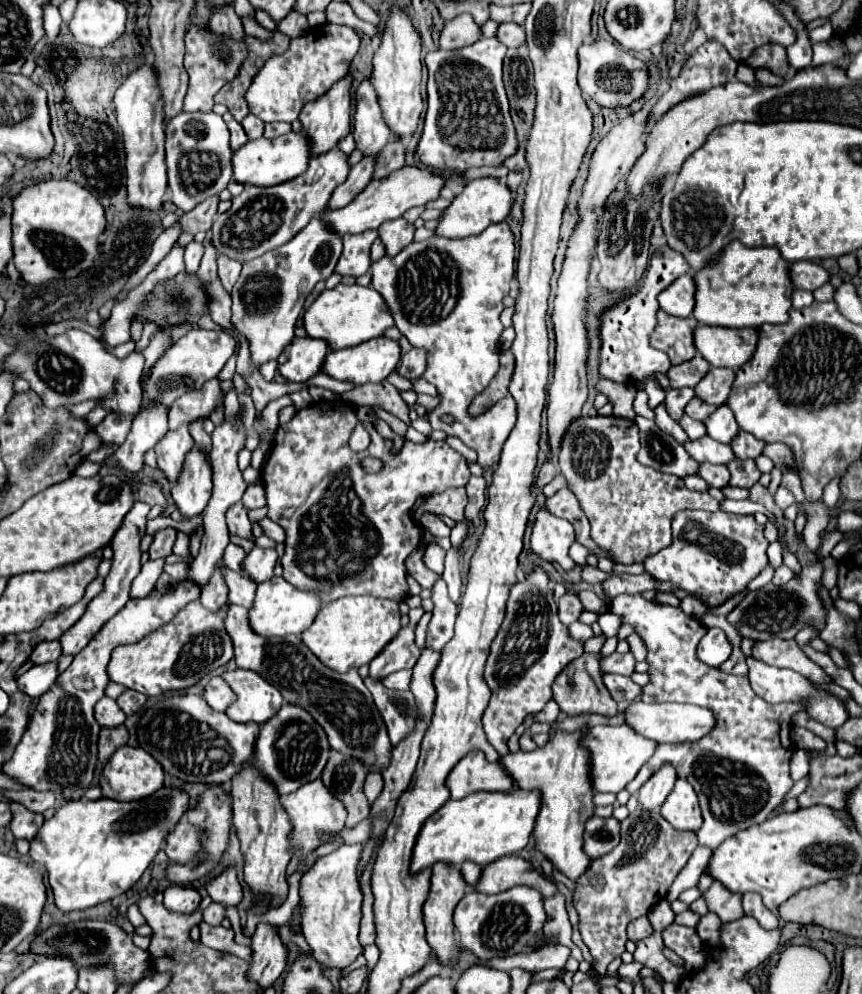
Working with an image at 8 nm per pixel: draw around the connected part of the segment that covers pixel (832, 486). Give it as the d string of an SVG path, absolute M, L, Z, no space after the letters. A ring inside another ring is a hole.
M835 476L827 486L825 486L825 492L823 492L823 502L829 506L829 508L837 508L837 500L839 500L839 476Z

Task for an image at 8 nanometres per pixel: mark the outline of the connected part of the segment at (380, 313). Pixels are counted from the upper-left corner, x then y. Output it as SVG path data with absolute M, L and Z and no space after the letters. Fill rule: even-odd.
M339 284L333 290L323 290L319 298L305 310L303 316L303 328L307 336L321 338L327 342L331 350L341 350L349 346L357 346L365 340L383 336L383 330L393 326L393 318L385 310L383 298L379 300L379 292L373 288L363 288L359 284L345 286Z

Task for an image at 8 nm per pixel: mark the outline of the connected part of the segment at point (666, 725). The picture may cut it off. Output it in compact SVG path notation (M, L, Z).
M639 700L639 702L633 702L625 710L625 714L627 714L627 724L633 726L639 734L643 734L649 740L669 742L669 744L697 742L703 736L707 736L717 724L711 710L693 706L693 704L645 704Z

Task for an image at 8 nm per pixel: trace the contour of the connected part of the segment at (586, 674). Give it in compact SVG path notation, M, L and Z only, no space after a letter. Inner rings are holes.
M583 652L579 658L571 660L561 674L553 682L553 698L557 700L561 712L575 716L575 714L605 714L605 716L615 716L617 714L617 702L611 698L607 686L603 684L603 670L601 670L601 654L589 654Z

